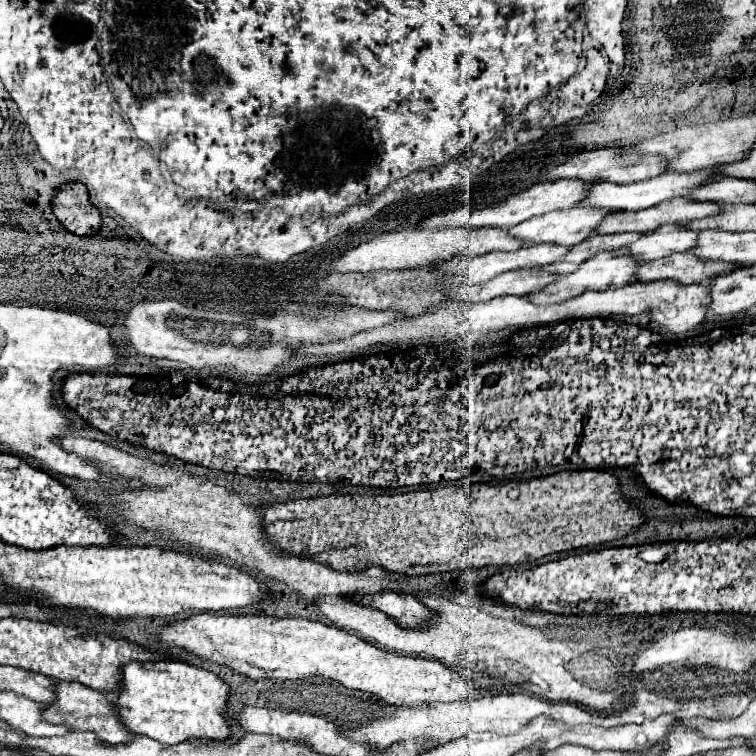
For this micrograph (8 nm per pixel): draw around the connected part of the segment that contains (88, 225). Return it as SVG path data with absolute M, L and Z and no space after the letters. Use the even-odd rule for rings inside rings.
M69 181L61 185L51 201L53 213L59 223L75 233L75 235L91 235L97 233L101 225L99 211L87 199L87 187L77 181Z

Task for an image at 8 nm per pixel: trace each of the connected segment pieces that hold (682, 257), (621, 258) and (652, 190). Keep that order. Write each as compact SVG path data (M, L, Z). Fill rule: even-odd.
M677 253L669 255L651 263L641 263L637 269L639 283L651 283L651 281L675 281L675 283L701 283L705 277L715 277L719 273L727 273L729 269L739 265L727 265L727 263L709 263L699 261L691 253Z
M601 251L593 257L589 257L587 261L583 261L579 265L577 271L569 273L569 275L559 275L559 279L543 289L535 289L531 293L525 295L527 301L531 301L533 305L553 305L553 303L561 303L567 301L575 295L581 295L585 291L605 291L605 289L615 289L621 287L625 283L631 283L635 279L635 269L637 263L635 259L627 257L627 253L619 253L619 251Z
M705 169L699 173L663 173L655 179L645 179L639 183L631 183L631 185L613 185L613 183L599 183L595 187L591 187L589 195L585 199L581 199L577 205L605 205L605 207L613 207L613 209L645 209L651 205L657 205L665 199L673 199L673 197L685 197L689 193L691 187L701 185L703 181L707 181L707 177L713 177L713 169Z

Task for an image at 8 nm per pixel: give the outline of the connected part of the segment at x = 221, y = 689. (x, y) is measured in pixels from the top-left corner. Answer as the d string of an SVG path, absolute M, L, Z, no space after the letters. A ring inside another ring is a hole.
M131 661L123 665L123 681L115 691L115 695L117 699L113 703L119 721L133 733L147 735L159 743L175 745L189 737L197 737L197 739L229 737L229 727L223 719L223 707L229 697L229 687L215 673L205 671L201 667L193 667L183 661L145 661L145 663Z

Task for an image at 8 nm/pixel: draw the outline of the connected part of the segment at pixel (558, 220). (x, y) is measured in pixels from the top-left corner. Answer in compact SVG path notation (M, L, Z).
M573 207L567 211L543 213L513 225L509 229L509 235L523 243L555 243L571 247L577 241L589 237L593 233L593 227L603 219L603 215L611 211L613 209Z

